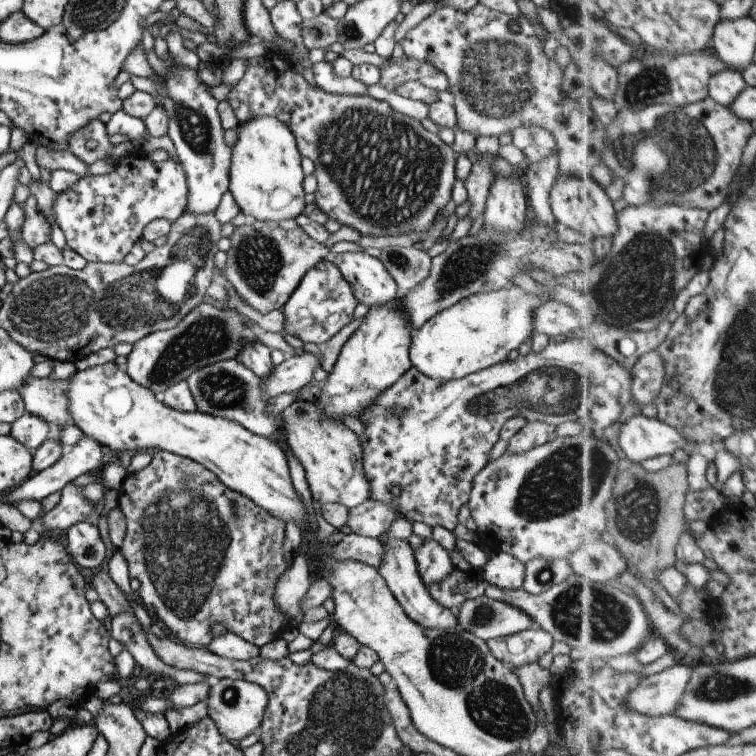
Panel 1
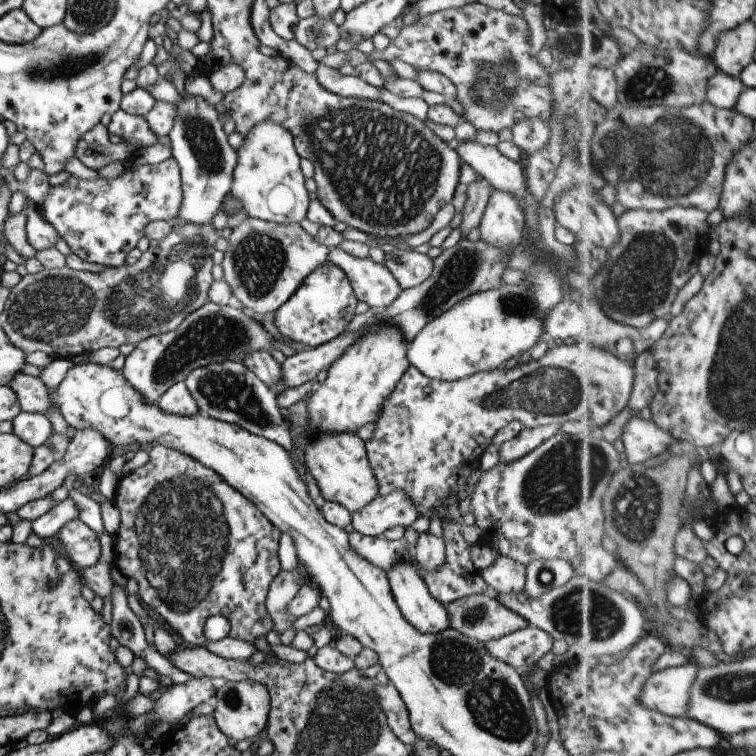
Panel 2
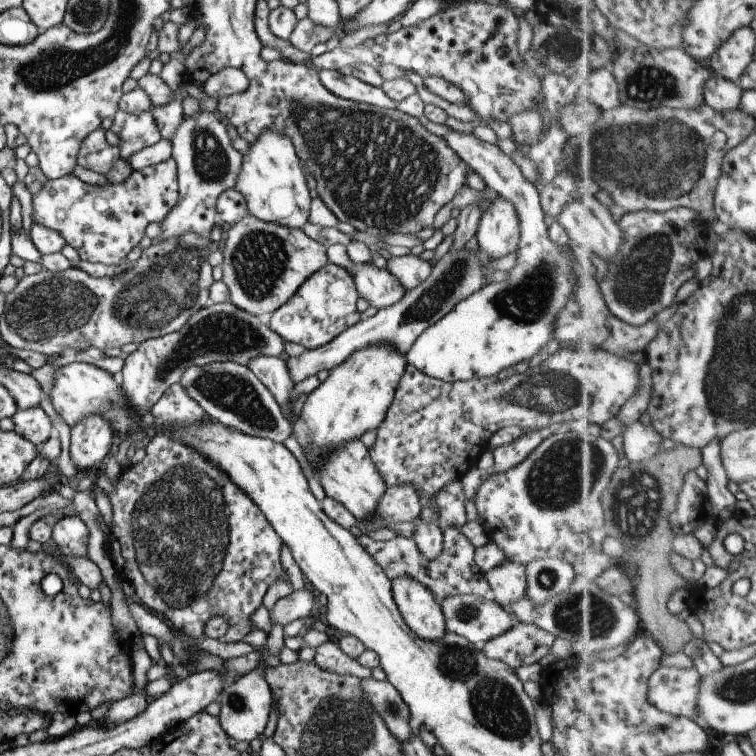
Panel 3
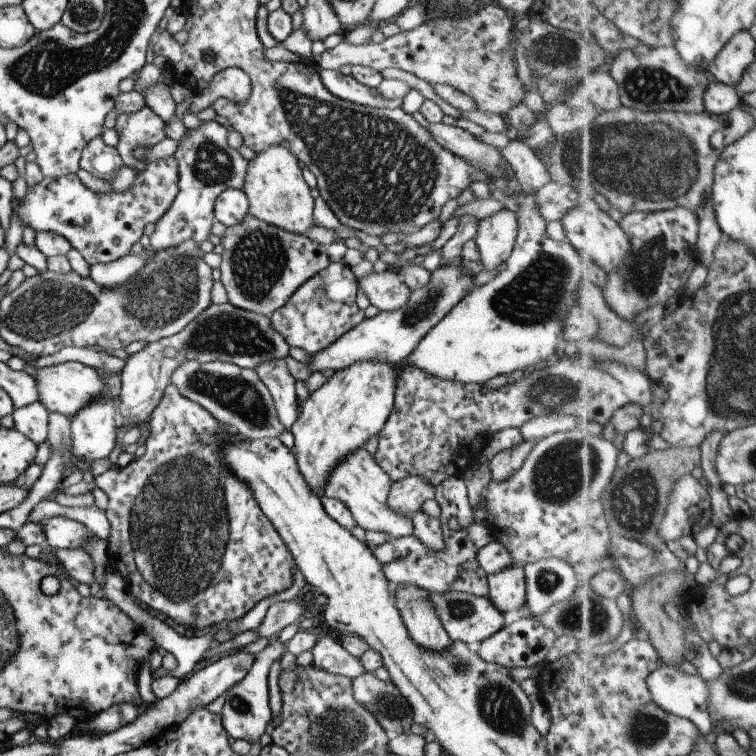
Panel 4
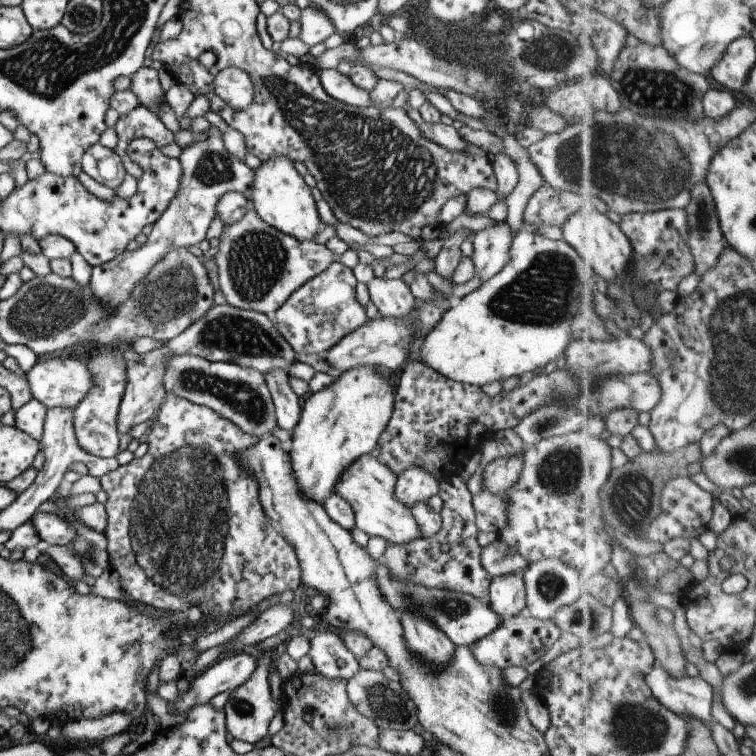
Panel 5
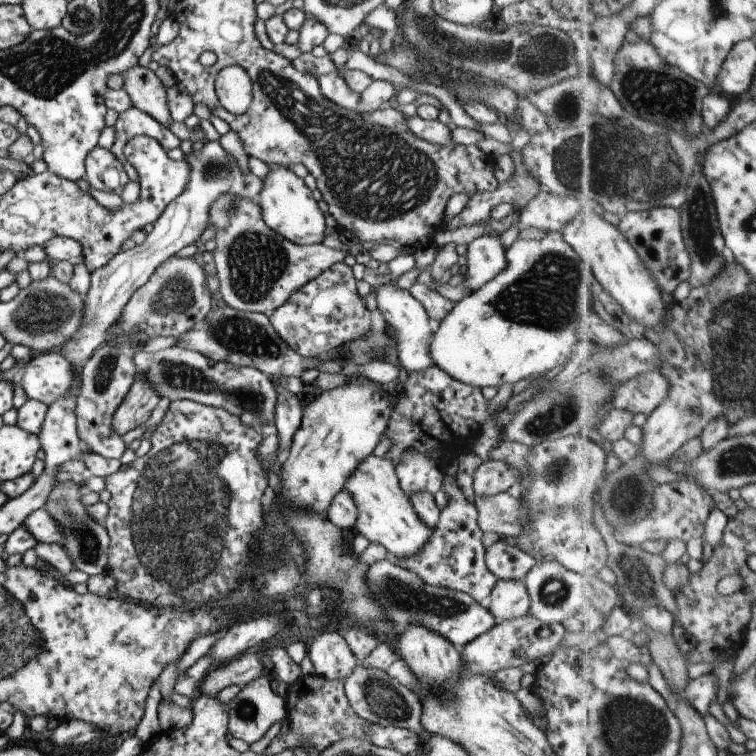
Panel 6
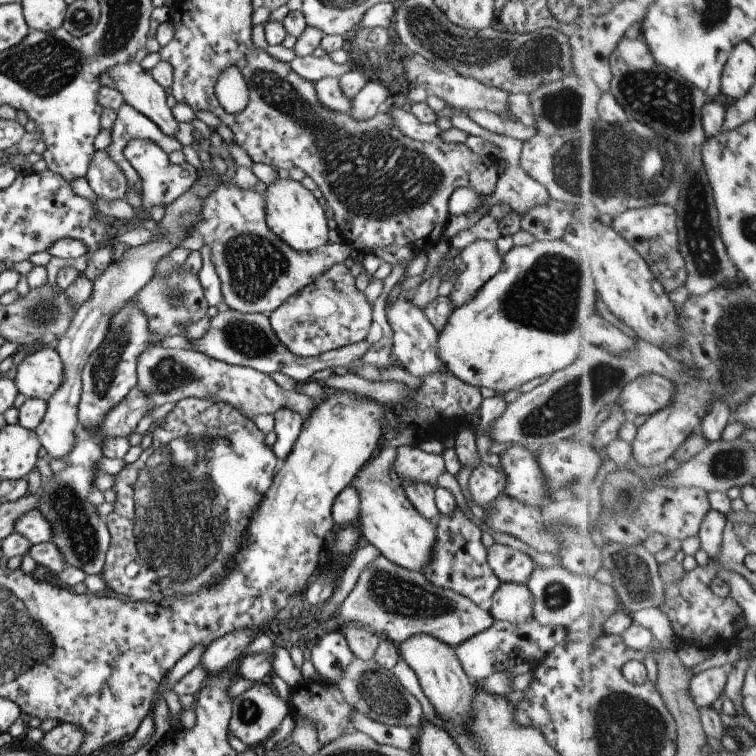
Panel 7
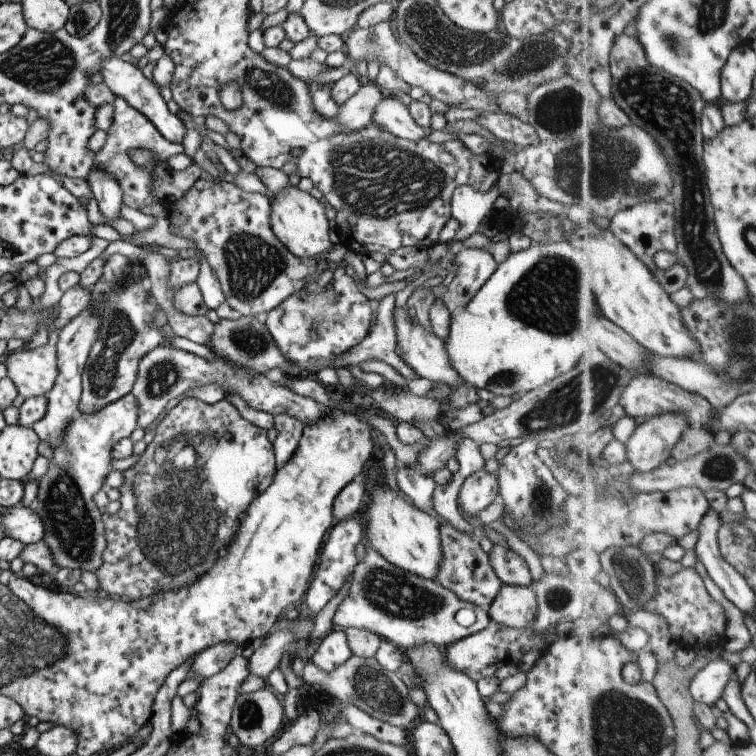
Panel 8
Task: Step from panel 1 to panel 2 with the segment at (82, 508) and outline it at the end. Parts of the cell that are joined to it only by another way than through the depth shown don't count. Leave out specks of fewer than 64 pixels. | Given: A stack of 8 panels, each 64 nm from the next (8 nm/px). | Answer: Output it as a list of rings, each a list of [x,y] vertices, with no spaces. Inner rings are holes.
[[[68,496],[68,498],[54,505],[52,510],[48,510],[46,514],[34,520],[32,530],[42,540],[52,538],[54,534],[66,526],[67,522],[78,519],[79,511],[74,500]]]

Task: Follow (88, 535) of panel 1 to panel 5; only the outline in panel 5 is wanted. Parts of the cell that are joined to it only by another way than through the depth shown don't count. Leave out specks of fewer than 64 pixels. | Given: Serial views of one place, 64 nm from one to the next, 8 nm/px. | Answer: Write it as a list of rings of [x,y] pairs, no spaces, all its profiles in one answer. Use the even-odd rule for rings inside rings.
[[[36,511],[31,522],[41,540],[46,540],[52,546],[68,546],[78,534],[72,522],[56,513]]]

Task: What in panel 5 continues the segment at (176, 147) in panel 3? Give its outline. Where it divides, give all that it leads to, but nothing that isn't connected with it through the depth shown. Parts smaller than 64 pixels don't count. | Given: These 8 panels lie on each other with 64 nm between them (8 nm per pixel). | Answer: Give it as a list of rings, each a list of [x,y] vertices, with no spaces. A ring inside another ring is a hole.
[[[215,126],[207,133],[196,135],[192,144],[182,148],[178,160],[182,165],[182,182],[178,194],[170,202],[162,216],[153,223],[147,242],[134,251],[126,251],[104,264],[92,267],[89,278],[90,292],[98,298],[100,304],[106,304],[106,312],[114,314],[114,308],[128,300],[134,286],[140,284],[146,274],[154,268],[172,250],[191,248],[206,238],[206,232],[212,220],[216,218],[218,200],[226,192],[240,192],[250,201],[250,190],[254,184],[253,170],[224,146],[224,134]]]

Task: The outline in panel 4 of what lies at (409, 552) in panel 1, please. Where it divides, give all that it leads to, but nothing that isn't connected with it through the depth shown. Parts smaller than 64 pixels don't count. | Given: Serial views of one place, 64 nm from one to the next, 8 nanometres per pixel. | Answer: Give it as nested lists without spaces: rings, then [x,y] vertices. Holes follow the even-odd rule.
[[[398,584],[393,591],[395,605],[414,643],[432,652],[446,650],[451,638],[430,602],[430,593],[414,584]]]

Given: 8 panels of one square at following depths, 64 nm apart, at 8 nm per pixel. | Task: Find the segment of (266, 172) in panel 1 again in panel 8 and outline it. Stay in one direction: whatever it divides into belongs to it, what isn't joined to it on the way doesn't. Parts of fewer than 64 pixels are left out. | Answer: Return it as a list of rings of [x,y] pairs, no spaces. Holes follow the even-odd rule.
[[[288,184],[281,191],[274,193],[270,199],[270,228],[276,238],[300,258],[314,258],[318,260],[320,254],[328,252],[332,248],[330,240],[330,222],[326,217],[327,210],[310,193],[302,191],[298,186]]]

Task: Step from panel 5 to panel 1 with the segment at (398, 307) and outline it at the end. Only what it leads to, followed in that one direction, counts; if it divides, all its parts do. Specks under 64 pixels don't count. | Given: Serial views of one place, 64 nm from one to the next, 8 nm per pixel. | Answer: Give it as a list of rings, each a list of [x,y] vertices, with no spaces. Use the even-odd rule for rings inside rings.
[[[362,251],[331,254],[331,259],[350,284],[358,303],[376,308],[397,298],[398,285],[380,259]]]

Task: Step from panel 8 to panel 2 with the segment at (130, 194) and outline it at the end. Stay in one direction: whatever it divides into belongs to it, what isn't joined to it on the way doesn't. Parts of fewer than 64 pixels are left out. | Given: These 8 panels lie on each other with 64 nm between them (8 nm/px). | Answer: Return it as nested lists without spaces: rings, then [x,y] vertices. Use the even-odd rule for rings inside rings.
[[[122,109],[111,115],[107,129],[110,133],[120,136],[126,144],[130,144],[132,154],[158,142],[158,137],[148,126],[145,116],[131,115]]]

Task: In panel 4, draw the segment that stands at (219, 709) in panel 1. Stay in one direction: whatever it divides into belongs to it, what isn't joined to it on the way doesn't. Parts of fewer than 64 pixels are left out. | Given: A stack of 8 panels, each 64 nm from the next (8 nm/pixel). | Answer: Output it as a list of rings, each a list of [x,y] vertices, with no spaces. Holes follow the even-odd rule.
[[[272,634],[268,638],[268,646],[255,654],[255,661],[248,674],[238,684],[224,692],[224,706],[221,711],[222,724],[227,736],[232,740],[247,740],[250,743],[258,742],[260,736],[266,732],[266,727],[272,720],[272,710],[268,702],[268,672],[270,666],[287,651],[287,646],[279,640],[279,634]]]

